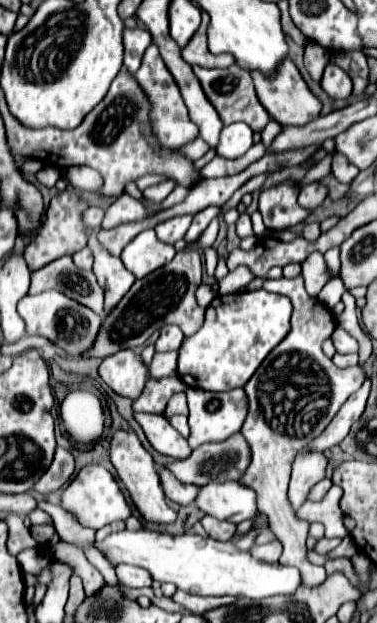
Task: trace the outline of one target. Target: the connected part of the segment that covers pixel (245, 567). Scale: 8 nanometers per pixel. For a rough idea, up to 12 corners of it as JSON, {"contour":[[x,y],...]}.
{"contour":[[121,530],[97,548],[197,596],[293,596],[295,566],[209,536]]}

